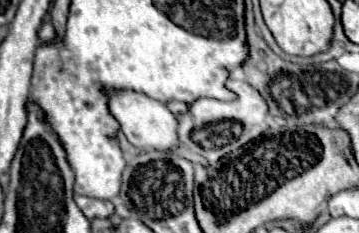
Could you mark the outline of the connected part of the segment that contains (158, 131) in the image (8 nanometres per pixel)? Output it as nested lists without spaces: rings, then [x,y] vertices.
[[[105,89],[107,91],[107,107],[109,113],[117,119],[121,131],[129,139],[131,145],[139,149],[159,149],[169,151],[175,149],[177,143],[177,127],[175,127],[175,115],[157,99],[147,97],[145,93],[137,93],[131,89]]]

